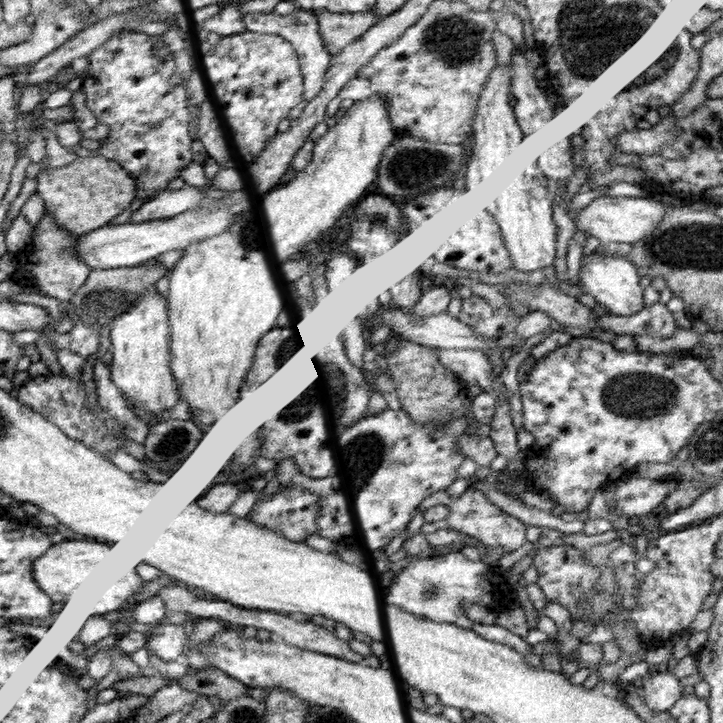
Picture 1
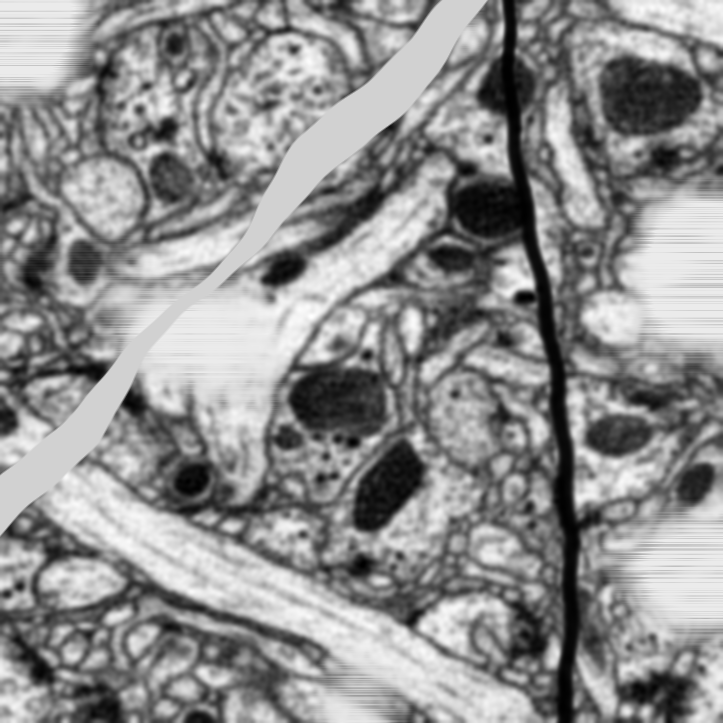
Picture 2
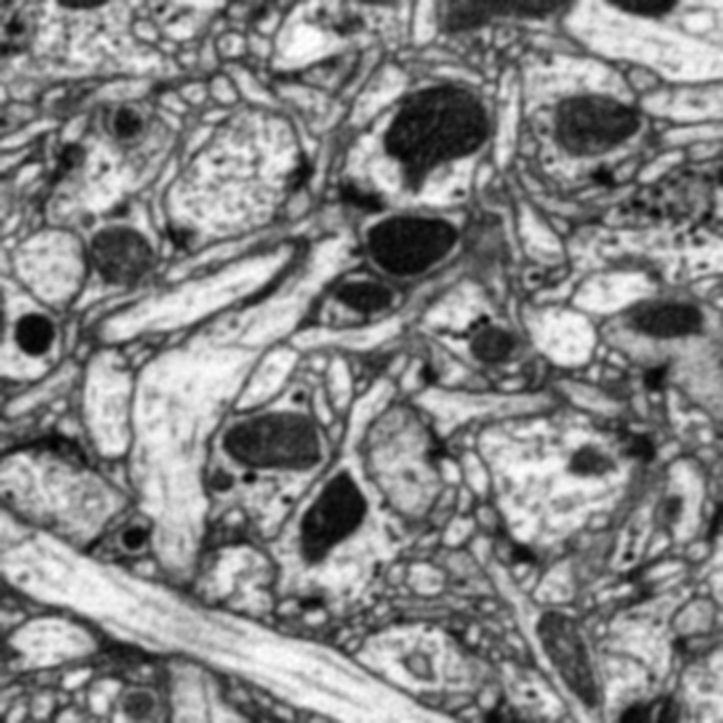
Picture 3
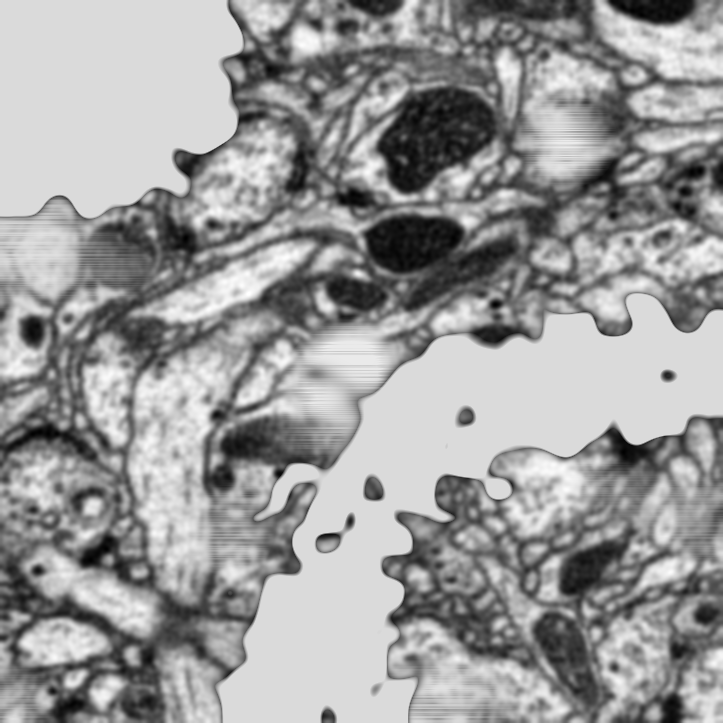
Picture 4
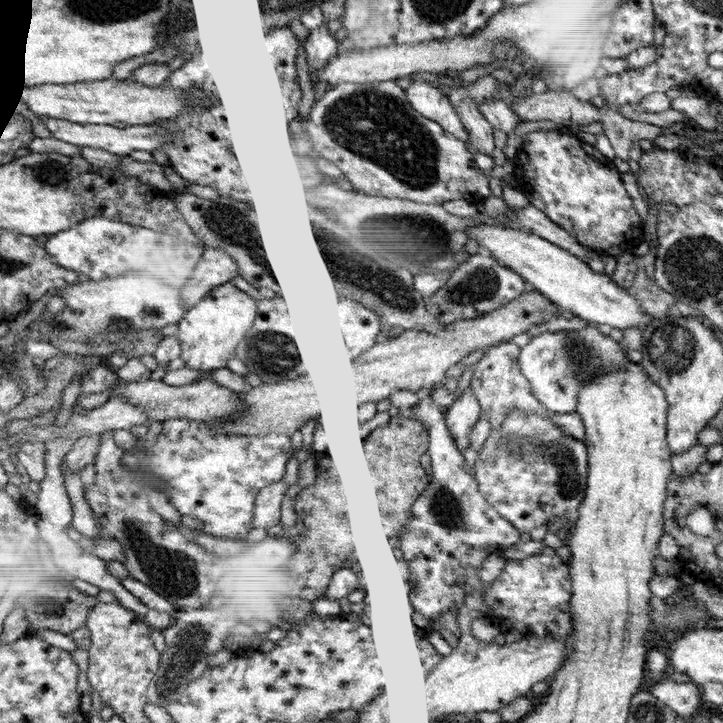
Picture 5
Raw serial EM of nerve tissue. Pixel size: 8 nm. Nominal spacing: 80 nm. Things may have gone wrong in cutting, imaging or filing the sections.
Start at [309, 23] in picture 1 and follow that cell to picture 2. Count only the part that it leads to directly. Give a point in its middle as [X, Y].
[302, 17]

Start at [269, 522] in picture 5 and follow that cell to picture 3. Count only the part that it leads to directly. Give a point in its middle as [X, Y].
[476, 475]

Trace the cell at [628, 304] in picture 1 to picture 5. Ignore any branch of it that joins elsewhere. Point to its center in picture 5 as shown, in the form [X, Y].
[208, 334]

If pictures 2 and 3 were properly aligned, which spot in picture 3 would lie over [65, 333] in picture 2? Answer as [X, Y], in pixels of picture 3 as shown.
[21, 408]

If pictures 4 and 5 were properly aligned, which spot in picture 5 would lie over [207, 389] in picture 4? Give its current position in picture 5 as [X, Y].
[595, 398]

